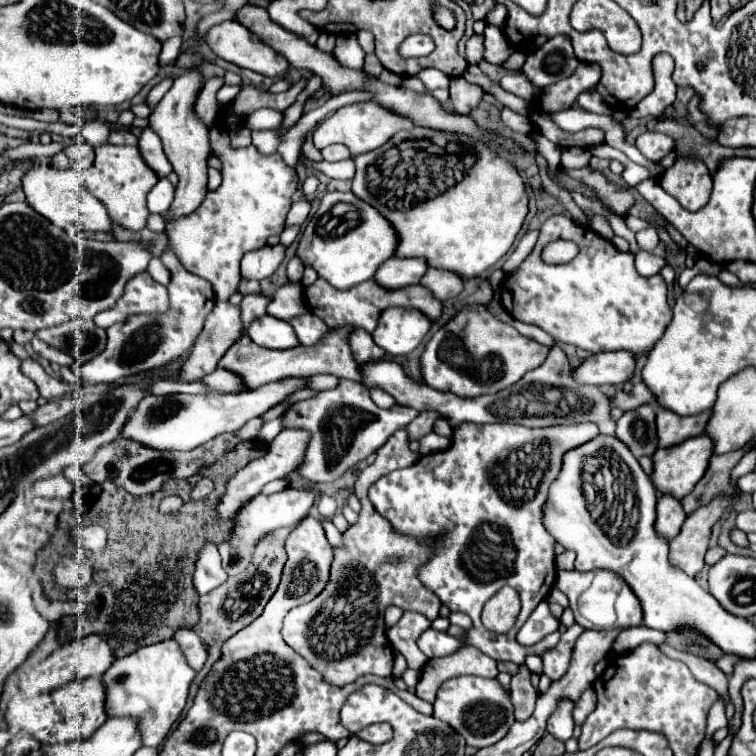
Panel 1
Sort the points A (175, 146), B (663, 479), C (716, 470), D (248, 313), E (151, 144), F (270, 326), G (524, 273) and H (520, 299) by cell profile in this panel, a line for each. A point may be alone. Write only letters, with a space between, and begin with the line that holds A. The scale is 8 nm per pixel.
A
B
C
D
E
F
G H

